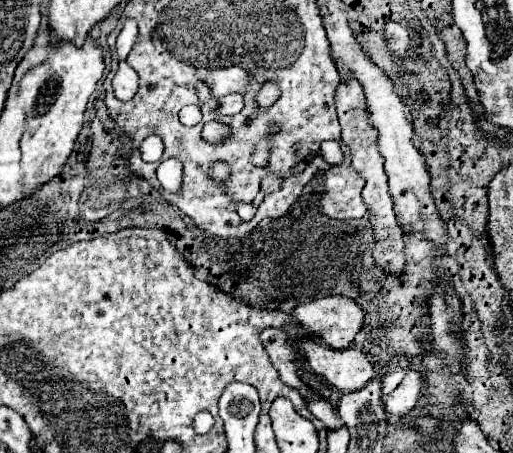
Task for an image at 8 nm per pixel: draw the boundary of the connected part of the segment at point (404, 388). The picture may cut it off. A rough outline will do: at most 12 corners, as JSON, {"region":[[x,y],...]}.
{"region":[[409,367],[385,397],[385,409],[405,415],[415,407],[423,373]]}

